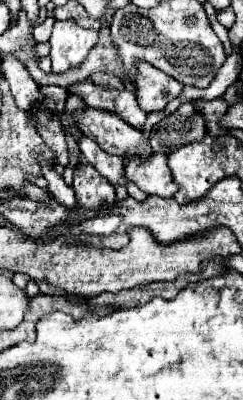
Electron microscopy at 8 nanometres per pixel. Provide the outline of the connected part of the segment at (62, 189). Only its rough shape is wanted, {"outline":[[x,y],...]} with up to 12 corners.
{"outline":[[43,163],[41,171],[53,197],[77,209],[75,191],[53,169],[53,163]]}

